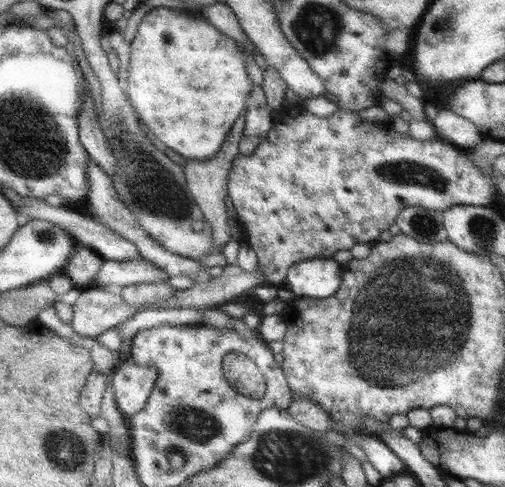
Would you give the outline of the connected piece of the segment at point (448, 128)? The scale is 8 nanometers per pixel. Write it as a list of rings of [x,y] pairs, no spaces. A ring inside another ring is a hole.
[[[438,108],[437,116],[431,122],[440,138],[457,147],[475,149],[479,140],[485,138],[474,123],[446,108]]]

